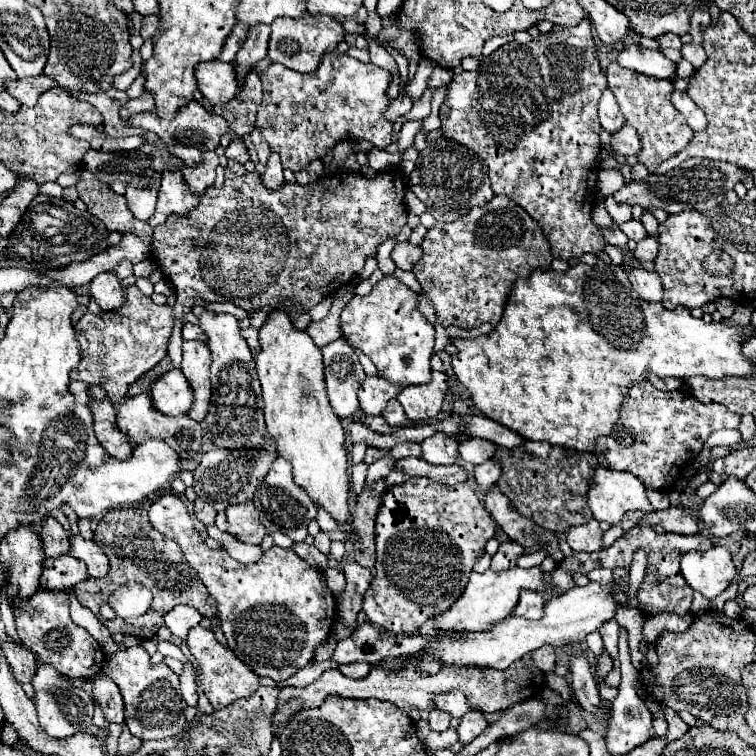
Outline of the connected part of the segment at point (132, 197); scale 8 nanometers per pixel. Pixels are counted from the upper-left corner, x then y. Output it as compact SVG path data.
M146 170L144 174L132 178L124 198L136 218L148 220L154 214L158 190L160 190L160 172Z

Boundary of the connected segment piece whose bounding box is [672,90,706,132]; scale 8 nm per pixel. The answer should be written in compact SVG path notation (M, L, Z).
M674 90L674 92L672 92L672 104L676 106L676 110L680 110L680 114L686 118L688 126L690 126L694 132L706 128L706 116L704 116L702 110L688 98L686 92Z

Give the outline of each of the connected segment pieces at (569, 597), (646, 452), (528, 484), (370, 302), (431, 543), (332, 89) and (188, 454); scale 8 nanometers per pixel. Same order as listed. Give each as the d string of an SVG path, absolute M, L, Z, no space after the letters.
M590 582L584 588L572 588L552 600L544 606L544 616L540 620L526 620L516 616L506 616L500 620L492 630L488 632L466 632L464 638L452 640L446 634L440 636L438 642L430 642L426 652L432 652L440 658L446 666L484 666L484 668L496 668L506 670L512 662L520 660L524 654L550 644L550 646L566 646L584 640L590 632L598 630L598 626L610 618L614 618L618 600L616 600L618 586L604 588L602 584Z
M646 380L630 388L622 404L620 420L614 424L614 430L604 436L602 444L610 470L632 472L646 488L662 492L682 478L684 464L702 450L712 432L738 428L738 424L740 416L722 404L702 404L682 390L662 392Z
M526 442L526 446L512 450L500 446L494 460L500 460L504 466L498 480L500 490L510 498L522 516L534 520L538 526L552 532L564 532L568 526L578 526L592 520L592 512L586 506L586 492L598 464L592 452L574 454L558 446L550 448L548 442Z
M384 276L368 296L354 296L342 310L342 336L362 350L378 368L378 376L398 386L430 382L430 356L434 348L434 326L418 312L418 294L396 276Z
M410 478L402 486L388 488L386 494L382 496L382 510L378 510L378 518L376 518L376 554L378 554L378 558L376 558L376 576L374 576L372 584L370 584L364 595L362 605L362 610L366 612L368 620L372 624L376 624L378 628L384 628L384 630L394 632L394 634L414 634L428 620L428 616L432 616L436 612L442 612L442 610L448 610L452 606L452 602L462 594L462 590L468 582L468 576L472 572L472 566L484 554L484 544L494 534L496 534L496 522L490 518L490 512L482 506L480 498L476 496L476 492L472 490L472 486L468 482L458 482L458 484L448 486L448 484L428 480L428 478Z
M332 50L324 54L322 64L316 72L300 74L282 64L270 64L268 70L260 74L264 86L262 106L258 106L256 126L262 132L264 140L270 144L272 152L278 152L282 158L282 166L290 170L300 170L308 166L308 162L324 158L328 150L332 150L340 140L368 140L376 148L386 148L392 142L392 122L386 120L384 112L390 106L390 98L386 94L392 74L374 64L364 64L348 54Z
M146 392L130 396L126 402L122 402L118 406L118 428L130 438L130 442L134 446L146 442L148 438L160 438L164 442L170 442L170 446L182 458L194 458L202 448L202 428L200 428L200 424L194 422L188 414L166 416L160 410L154 410L154 404L150 402L150 394L146 394Z

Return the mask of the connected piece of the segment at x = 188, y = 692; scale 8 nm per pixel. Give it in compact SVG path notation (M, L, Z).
M184 662L184 670L180 674L180 690L182 696L186 700L188 706L196 706L198 704L198 694L196 694L196 674L194 674L194 666L192 662Z

